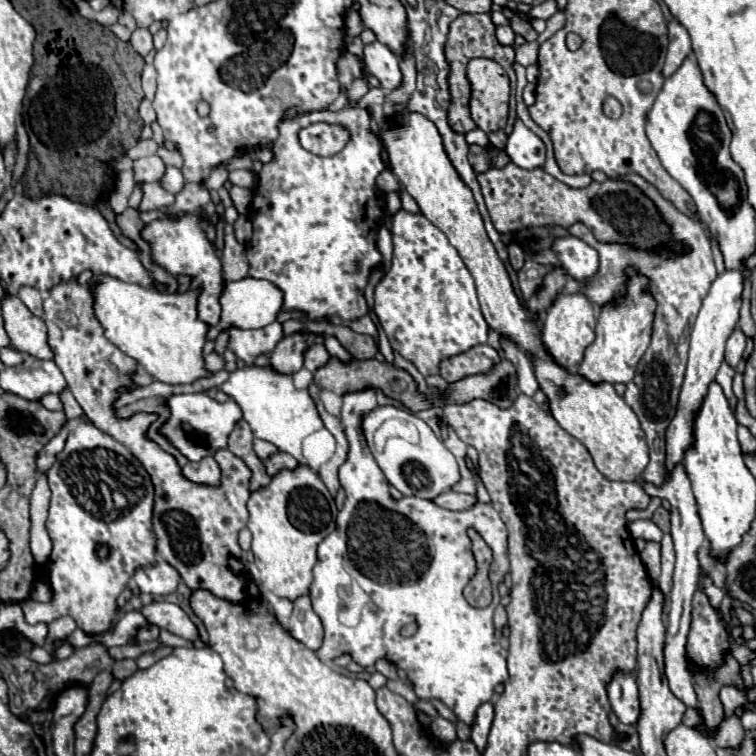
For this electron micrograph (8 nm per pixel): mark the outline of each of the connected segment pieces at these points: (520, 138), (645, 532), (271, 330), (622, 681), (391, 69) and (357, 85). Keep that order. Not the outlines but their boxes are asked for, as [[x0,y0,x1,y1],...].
[[504,121,546,169],[630,521,662,541],[228,321,284,363],[608,673,640,725],[364,41,402,91],[348,79,370,107]]

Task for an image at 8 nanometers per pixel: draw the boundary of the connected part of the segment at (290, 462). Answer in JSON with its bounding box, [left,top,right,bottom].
[264,451,298,475]

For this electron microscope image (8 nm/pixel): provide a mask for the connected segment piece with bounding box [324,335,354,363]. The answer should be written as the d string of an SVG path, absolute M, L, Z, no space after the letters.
M324 337L326 341L324 341L324 345L326 345L326 349L328 349L328 353L332 355L332 357L336 357L336 359L340 359L342 363L350 363L354 357L340 345L340 341L336 339L336 337Z

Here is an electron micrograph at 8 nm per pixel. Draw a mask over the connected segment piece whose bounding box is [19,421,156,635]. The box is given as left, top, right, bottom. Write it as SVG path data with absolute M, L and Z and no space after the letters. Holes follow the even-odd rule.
M80 421L70 429L64 451L56 455L56 461L48 471L48 485L52 491L52 501L46 529L54 545L48 561L54 597L48 603L36 602L31 598L20 602L24 619L26 623L36 625L50 623L58 615L70 615L86 635L102 635L116 619L116 599L126 589L134 571L138 567L156 563L156 537L152 531L154 487L150 475L124 445L96 429L92 423ZM100 547L106 547L106 553L100 553Z

